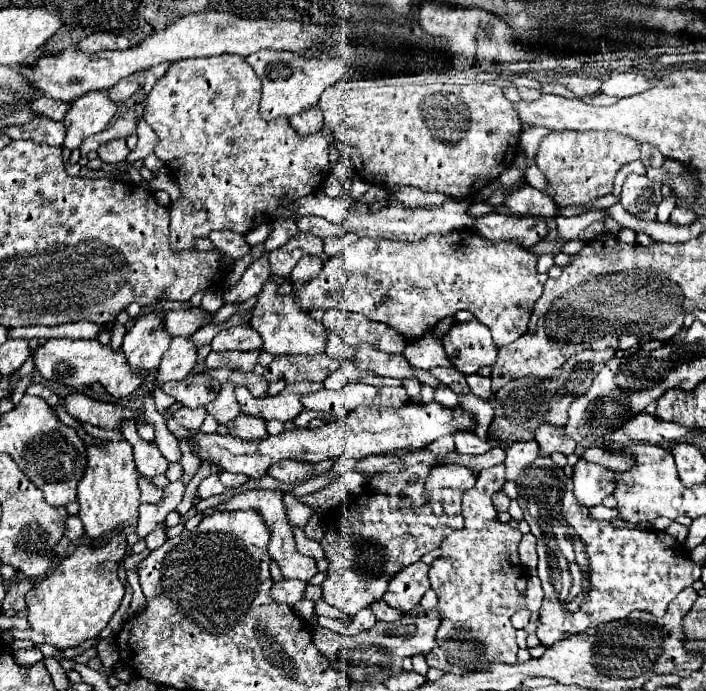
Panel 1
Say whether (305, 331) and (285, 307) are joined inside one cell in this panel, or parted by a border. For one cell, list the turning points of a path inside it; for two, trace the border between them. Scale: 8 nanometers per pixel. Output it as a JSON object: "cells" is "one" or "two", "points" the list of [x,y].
{"cells":"one","points":[[296,318]]}

